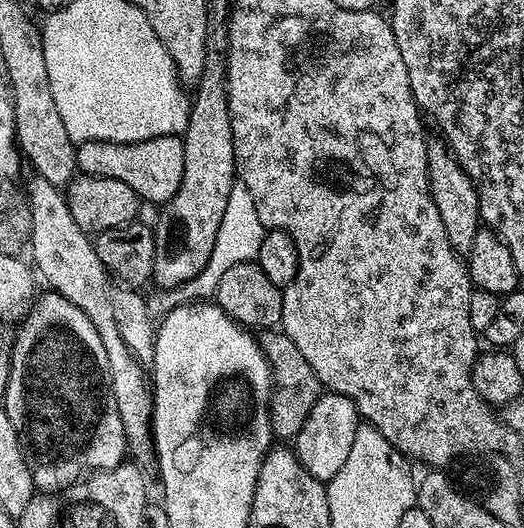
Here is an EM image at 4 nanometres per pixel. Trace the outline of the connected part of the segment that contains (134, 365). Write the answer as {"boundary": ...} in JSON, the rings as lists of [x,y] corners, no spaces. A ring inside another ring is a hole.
{"boundary":[[[34,174],[24,185],[32,216],[32,228],[28,241],[28,252],[34,255],[33,267],[37,275],[47,280],[49,287],[58,292],[72,306],[80,306],[88,318],[92,318],[92,326],[96,326],[96,334],[100,334],[100,342],[104,342],[104,354],[108,358],[107,370],[112,378],[112,394],[116,398],[116,410],[120,410],[120,422],[124,422],[126,447],[129,455],[139,465],[153,465],[154,454],[154,393],[152,380],[147,369],[124,346],[124,338],[120,338],[120,329],[116,326],[116,318],[112,318],[112,280],[105,266],[94,249],[94,241],[80,226],[76,226],[76,218],[72,218],[72,210],[68,210],[65,191],[59,185],[48,182],[48,178]]]}

